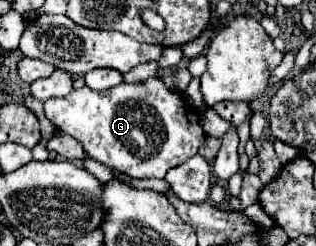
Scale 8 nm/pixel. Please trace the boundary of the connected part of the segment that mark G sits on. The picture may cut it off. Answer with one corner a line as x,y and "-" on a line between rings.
157,78
141,84
121,82
103,92
85,86
69,92
69,96
45,100
43,108
47,120
63,134
79,140
89,158
139,180
163,178
167,170
195,156
205,140
199,112

